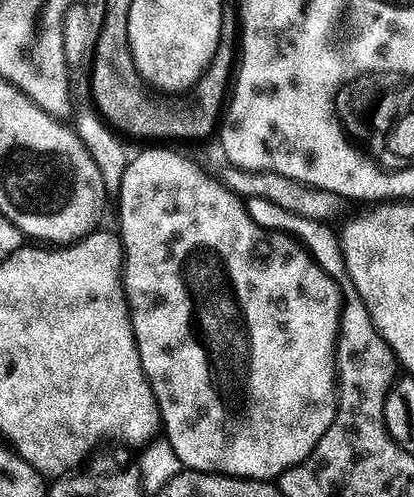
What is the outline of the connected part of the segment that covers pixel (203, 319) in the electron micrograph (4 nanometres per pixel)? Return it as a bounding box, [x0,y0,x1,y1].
[119,144,341,479]

